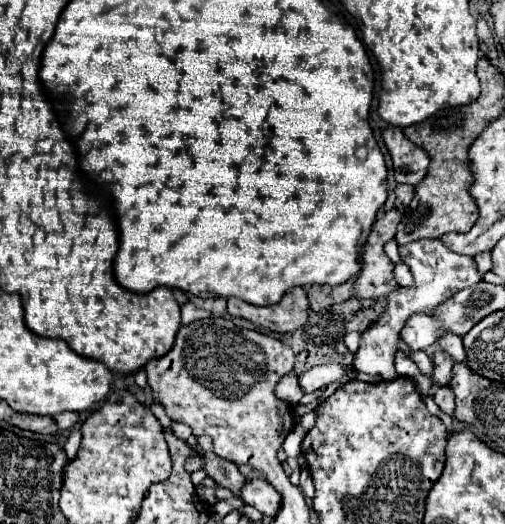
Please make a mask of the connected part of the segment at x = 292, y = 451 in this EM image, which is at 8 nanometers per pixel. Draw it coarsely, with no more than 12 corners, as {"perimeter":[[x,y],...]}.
{"perimeter":[[301,426],[289,432],[283,450],[287,458],[301,454],[305,430]]}

